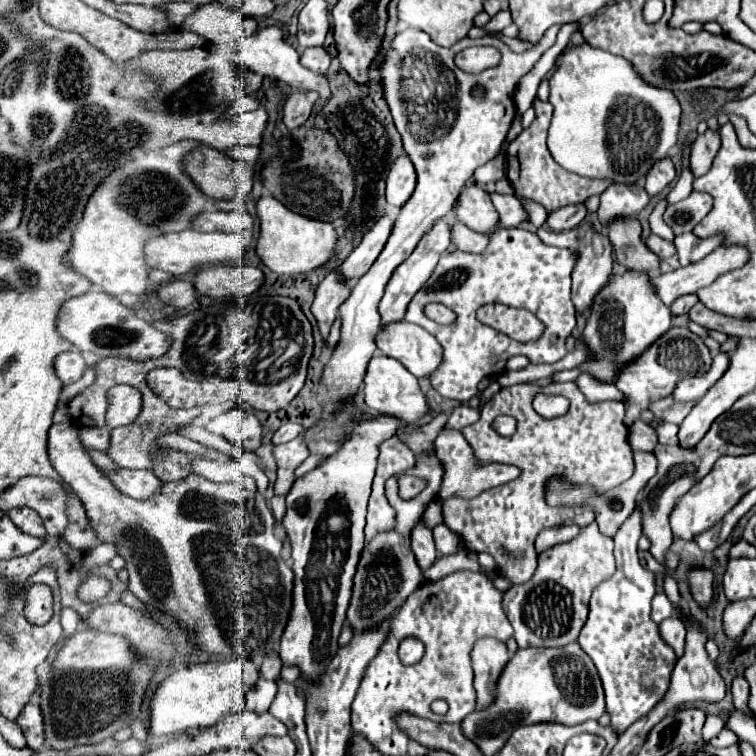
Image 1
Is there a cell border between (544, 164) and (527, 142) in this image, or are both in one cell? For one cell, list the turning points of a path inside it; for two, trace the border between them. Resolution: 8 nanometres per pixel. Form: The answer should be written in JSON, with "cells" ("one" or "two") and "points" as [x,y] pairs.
{"cells":"one","points":[[524,162]]}

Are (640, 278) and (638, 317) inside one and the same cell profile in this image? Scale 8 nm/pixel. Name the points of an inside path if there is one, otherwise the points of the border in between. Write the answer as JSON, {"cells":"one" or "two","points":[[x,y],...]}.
{"cells":"one","points":[[638,298]]}

